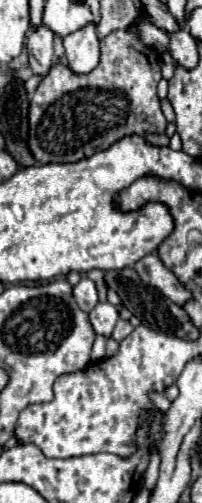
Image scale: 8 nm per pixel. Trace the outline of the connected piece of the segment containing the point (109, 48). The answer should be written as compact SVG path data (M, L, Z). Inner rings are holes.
M114 30L110 32L100 46L100 62L96 70L88 74L72 74L68 66L56 64L38 84L28 110L28 148L32 156L40 164L48 162L78 162L88 158L100 150L106 150L116 140L130 134L146 134L156 132L164 134L166 118L160 110L160 100L156 94L156 84L160 82L160 64L158 54L144 46L140 38L136 38L130 30Z

